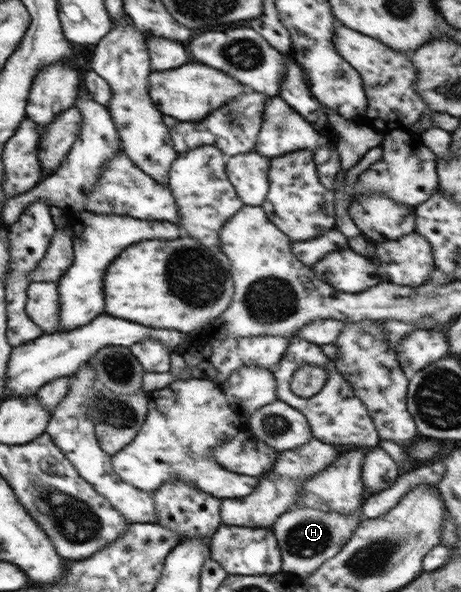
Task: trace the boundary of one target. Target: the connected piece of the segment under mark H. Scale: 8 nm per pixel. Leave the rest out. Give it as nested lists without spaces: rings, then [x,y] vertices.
[[[310,507],[286,511],[277,517],[270,529],[280,547],[281,569],[290,575],[309,576],[328,559],[337,555],[344,544],[352,538],[363,518],[359,513],[341,515],[340,513],[327,513]]]

